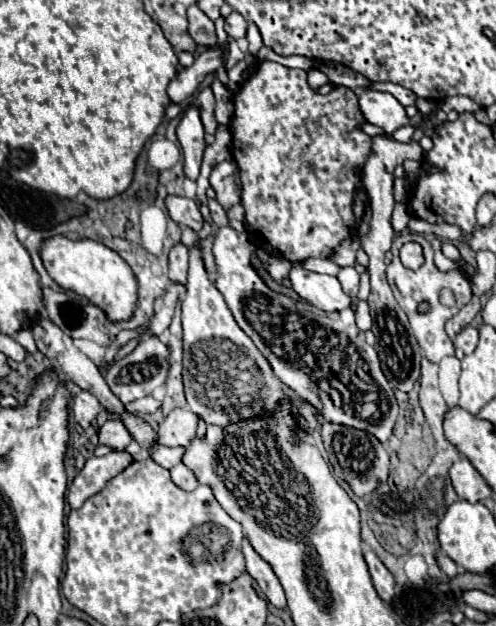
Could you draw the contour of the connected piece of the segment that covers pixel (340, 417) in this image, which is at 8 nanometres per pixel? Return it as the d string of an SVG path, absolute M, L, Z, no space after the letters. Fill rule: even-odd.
M225 226L217 228L213 236L213 256L219 274L215 286L229 304L229 310L241 330L269 360L275 374L291 390L295 390L301 400L317 406L329 422L365 430L385 444L391 438L399 406L389 380L381 372L375 348L365 342L365 332L355 326L353 310L347 308L339 312L323 312L305 302L305 306L301 304L299 314L297 302L279 292L273 292L251 266L249 258L255 246L245 232L237 232L231 226ZM349 346L355 352L351 352L351 358L347 354ZM347 372L351 374L351 380L345 376Z

